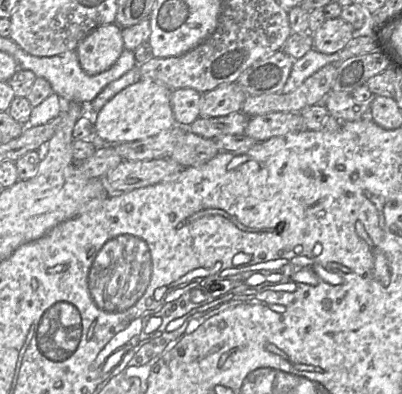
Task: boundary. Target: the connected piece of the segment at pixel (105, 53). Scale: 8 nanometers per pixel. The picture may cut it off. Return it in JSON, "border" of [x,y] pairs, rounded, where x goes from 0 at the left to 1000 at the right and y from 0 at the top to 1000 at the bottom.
{"border":[[[291,58],[246,63],[192,114],[201,173],[221,190],[269,178],[308,124],[301,69]]]}

